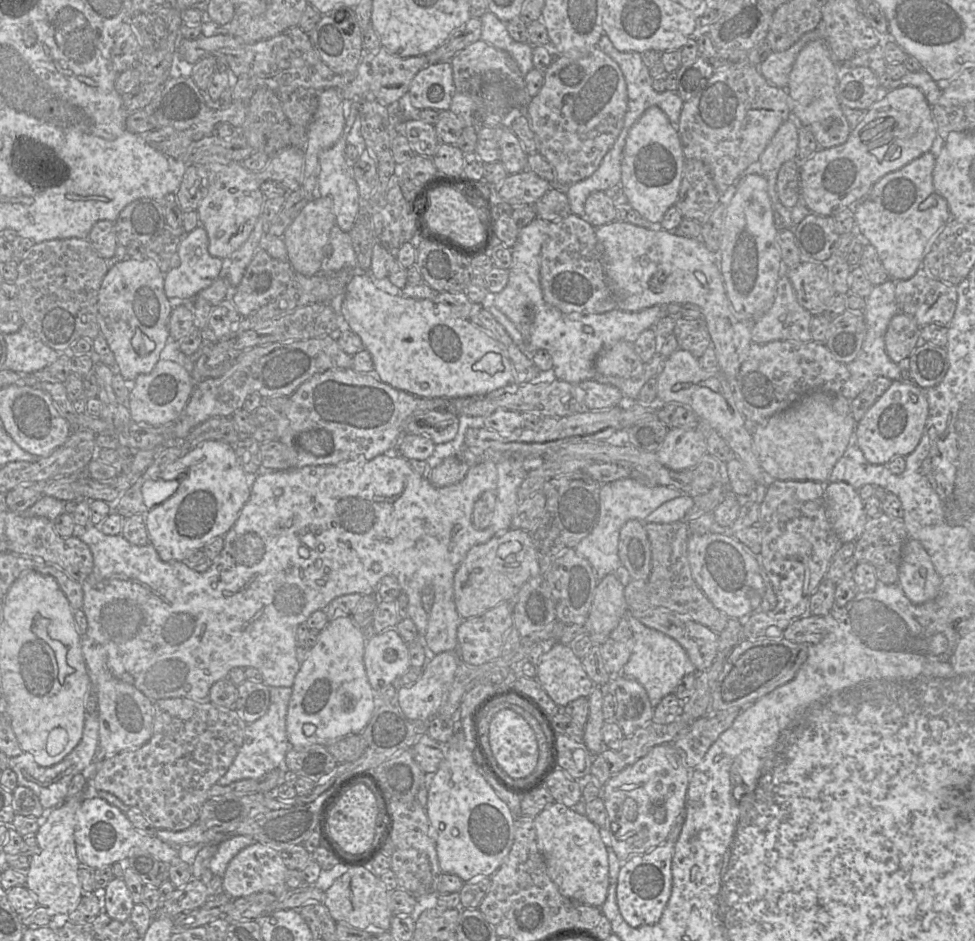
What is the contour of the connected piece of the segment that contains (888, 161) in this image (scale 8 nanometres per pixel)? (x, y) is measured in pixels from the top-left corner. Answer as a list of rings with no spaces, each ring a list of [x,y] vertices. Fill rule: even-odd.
[[[904,86],[893,90],[877,100],[866,112],[856,128],[851,130],[847,141],[828,149],[819,150],[807,160],[800,163],[800,196],[807,208],[813,214],[833,217],[841,210],[854,207],[870,192],[873,185],[889,173],[898,171],[930,152],[933,142],[937,137],[937,127],[932,114],[932,107],[929,105],[923,92],[913,86]],[[884,145],[892,146],[885,158],[879,161],[872,155],[872,149]]]

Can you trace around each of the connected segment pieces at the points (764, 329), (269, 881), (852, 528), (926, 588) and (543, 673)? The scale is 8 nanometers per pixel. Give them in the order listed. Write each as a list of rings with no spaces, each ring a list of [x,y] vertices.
[[[783,273],[777,283],[772,307],[759,320],[752,323],[751,340],[760,345],[774,341],[810,342],[812,317],[798,303],[790,280]]]
[[[258,841],[242,849],[229,862],[223,875],[224,892],[233,899],[259,892],[270,892],[280,897],[286,890],[285,866],[278,850]]]
[[[828,482],[825,498],[828,518],[838,541],[856,542],[868,520],[858,490],[846,482]]]
[[[909,538],[902,551],[898,583],[914,604],[933,600],[939,592],[941,578],[922,544]]]
[[[561,642],[547,645],[547,649],[541,656],[537,666],[536,679],[547,695],[560,708],[565,707],[568,703],[579,697],[588,697],[594,688],[593,681],[584,669],[582,659],[574,654],[570,645]]]

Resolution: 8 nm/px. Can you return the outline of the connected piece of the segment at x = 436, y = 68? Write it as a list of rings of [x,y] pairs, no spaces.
[[[436,62],[419,71],[410,83],[408,94],[417,111],[450,109],[454,92],[453,70],[450,62]]]

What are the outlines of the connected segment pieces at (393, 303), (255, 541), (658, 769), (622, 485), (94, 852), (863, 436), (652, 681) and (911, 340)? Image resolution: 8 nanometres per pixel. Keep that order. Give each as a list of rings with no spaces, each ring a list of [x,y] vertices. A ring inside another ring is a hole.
[[[356,272],[343,292],[341,315],[344,324],[362,340],[366,350],[371,354],[377,378],[396,388],[422,398],[462,398],[484,396],[492,391],[514,386],[513,367],[504,346],[487,332],[464,319],[452,314],[443,305],[430,299],[413,299],[391,295],[378,289],[370,275]],[[495,352],[502,357],[503,370],[490,375],[475,370],[474,364],[486,353]]]
[[[396,452],[383,454],[373,459],[355,458],[342,461],[336,465],[305,466],[287,470],[263,470],[257,473],[255,482],[251,486],[251,495],[242,509],[237,521],[223,536],[224,545],[220,554],[205,572],[196,572],[184,562],[164,562],[160,559],[155,548],[150,544],[144,546],[133,545],[121,534],[107,535],[94,525],[89,527],[77,526],[74,535],[88,545],[93,555],[93,570],[82,583],[83,606],[87,618],[86,636],[101,645],[107,654],[107,663],[111,673],[118,679],[127,682],[139,689],[152,701],[164,698],[184,697],[196,702],[209,702],[210,689],[219,680],[228,678],[234,668],[253,667],[263,676],[263,683],[270,689],[270,705],[264,716],[252,723],[247,723],[244,743],[230,765],[227,772],[219,779],[221,786],[245,779],[264,777],[267,773],[282,766],[291,744],[287,738],[286,717],[292,694],[295,677],[300,670],[301,663],[297,659],[297,629],[306,624],[310,615],[316,611],[325,611],[327,606],[336,598],[360,594],[362,596],[375,594],[377,586],[386,576],[394,576],[402,587],[402,592],[409,598],[409,618],[414,622],[423,637],[423,644],[431,655],[458,649],[457,631],[463,619],[457,612],[454,599],[454,576],[468,551],[475,545],[484,544],[498,533],[511,528],[511,521],[519,506],[518,489],[527,477],[522,460],[525,458],[504,458],[499,463],[484,461],[471,466],[465,478],[457,484],[447,487],[435,487],[424,476],[416,472],[410,462],[398,456]],[[485,491],[497,491],[496,509],[490,525],[484,530],[477,530],[473,525],[474,506]],[[430,586],[435,592],[435,600],[428,615],[422,604],[423,590]]]
[[[664,743],[654,746],[644,757],[637,760],[632,765],[625,767],[622,771],[612,776],[601,789],[601,797],[604,800],[605,808],[607,811],[607,820],[604,827],[599,827],[600,830],[606,830],[609,834],[611,846],[619,858],[619,860],[629,860],[631,857],[643,854],[646,851],[651,850],[652,848],[658,846],[662,843],[668,834],[670,833],[673,823],[677,816],[685,809],[686,794],[688,789],[688,783],[690,778],[690,771],[687,767],[684,766],[682,759],[674,747],[673,743]]]
[[[631,478],[602,484],[598,522],[592,532],[581,540],[575,550],[589,561],[599,582],[608,574],[614,574],[625,587],[629,584],[631,578],[619,558],[619,537],[623,525],[632,519],[658,524],[683,521],[686,513],[693,506],[693,497],[672,487],[662,485],[648,487]]]
[[[98,797],[87,798],[82,802],[77,812],[74,839],[79,861],[93,869],[112,866],[116,862],[128,859],[133,852],[148,852],[169,864],[179,859],[178,846],[138,831],[124,812]]]
[[[892,380],[890,387],[856,423],[857,445],[871,464],[887,464],[895,456],[913,452],[921,441],[929,415],[929,403],[924,389]]]
[[[627,604],[624,618],[628,620],[632,629],[634,645],[629,661],[620,673],[626,677],[634,678],[645,688],[651,707],[654,709],[665,695],[675,691],[685,675],[698,672],[677,641],[658,630],[645,626],[631,614]]]
[[[897,312],[890,320],[885,334],[885,350],[894,363],[909,358],[921,341],[920,327],[915,320],[902,312]]]

